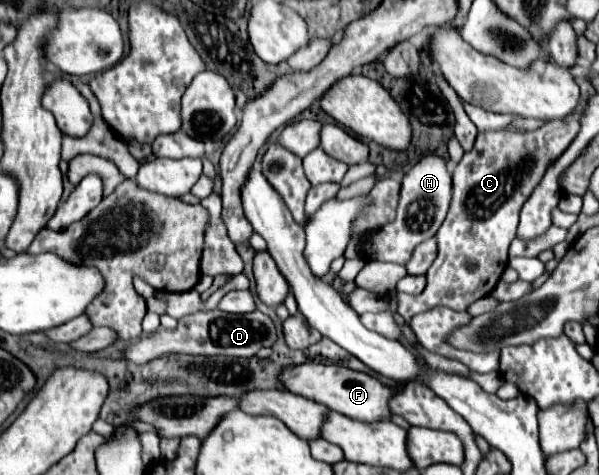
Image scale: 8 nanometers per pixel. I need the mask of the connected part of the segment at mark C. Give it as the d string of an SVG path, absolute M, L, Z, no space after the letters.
M579 105L575 117L571 117L569 123L563 125L543 125L535 131L527 133L513 133L513 131L485 131L477 135L475 147L463 155L463 159L457 163L453 171L453 199L449 213L443 221L443 225L437 231L437 259L427 271L427 287L421 295L407 297L405 293L397 293L399 307L397 313L409 323L411 317L431 311L433 307L449 307L455 311L465 311L465 307L481 297L487 297L501 273L507 267L509 259L509 245L515 239L515 229L519 223L519 211L523 203L529 199L533 189L539 185L541 177L545 175L547 167L567 149L567 145L575 139L575 133L579 131L579 113L583 111L583 105Z

